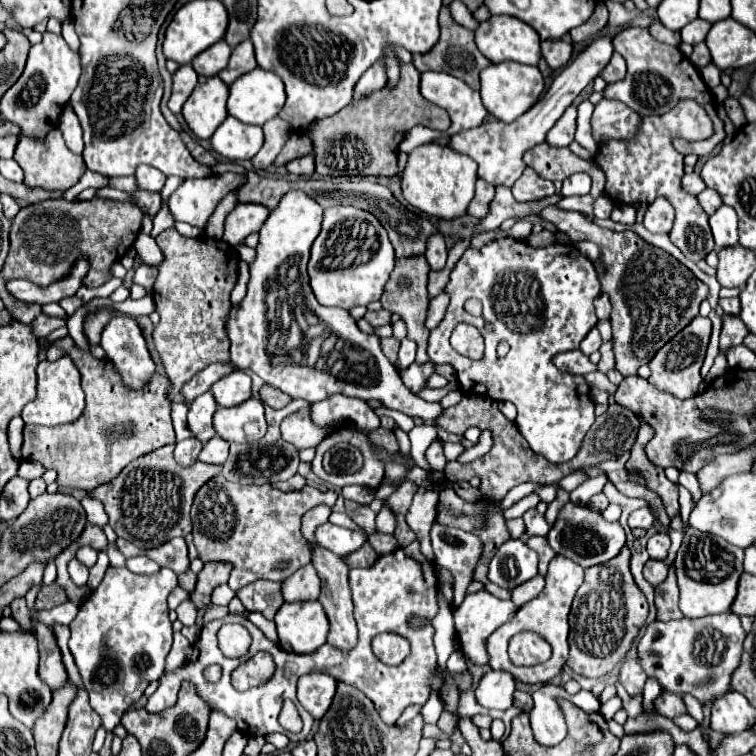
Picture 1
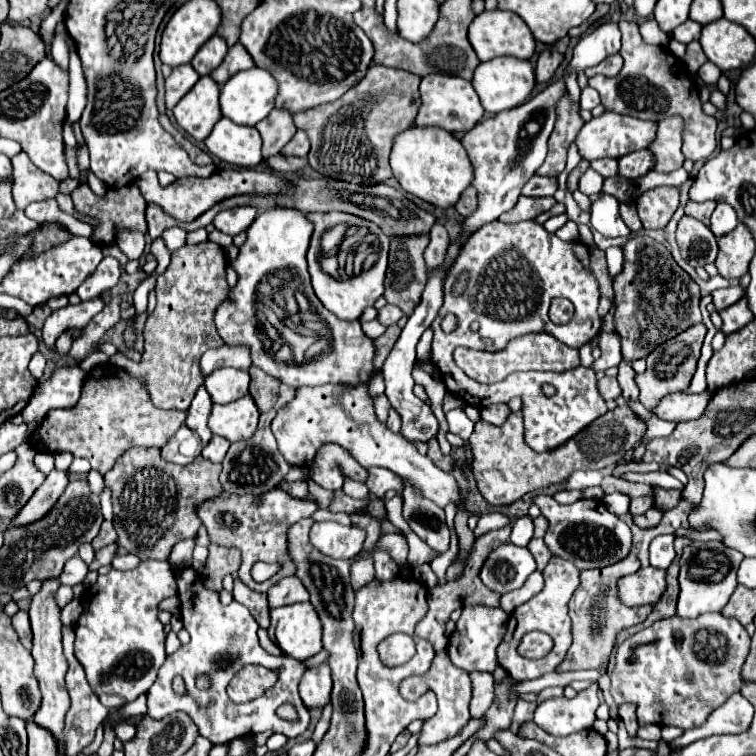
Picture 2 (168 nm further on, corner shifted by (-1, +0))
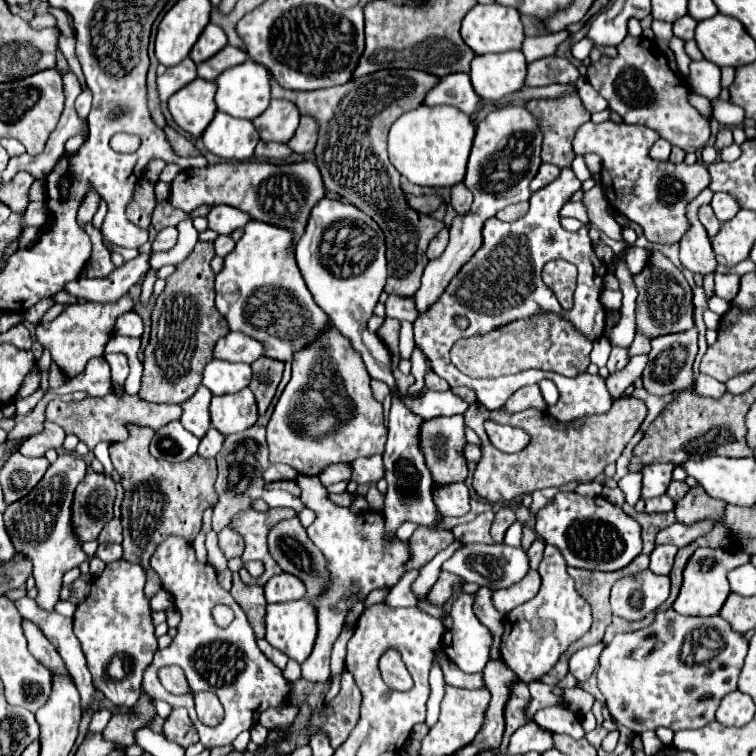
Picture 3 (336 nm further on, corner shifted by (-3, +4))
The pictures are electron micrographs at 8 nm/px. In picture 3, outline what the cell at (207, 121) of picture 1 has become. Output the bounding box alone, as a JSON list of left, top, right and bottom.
[168,79,216,137]

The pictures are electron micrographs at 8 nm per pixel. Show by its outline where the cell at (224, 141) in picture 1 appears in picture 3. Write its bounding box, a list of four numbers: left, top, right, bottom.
[202,113,260,161]

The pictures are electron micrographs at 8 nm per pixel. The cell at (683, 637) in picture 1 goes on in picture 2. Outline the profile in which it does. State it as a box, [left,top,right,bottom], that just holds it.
[610,613,750,729]

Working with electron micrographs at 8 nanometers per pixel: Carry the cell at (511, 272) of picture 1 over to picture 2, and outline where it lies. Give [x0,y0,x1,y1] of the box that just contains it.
[432,221,608,449]

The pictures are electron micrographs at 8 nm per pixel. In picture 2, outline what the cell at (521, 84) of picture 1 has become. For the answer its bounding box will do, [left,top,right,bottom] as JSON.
[472,57,536,115]

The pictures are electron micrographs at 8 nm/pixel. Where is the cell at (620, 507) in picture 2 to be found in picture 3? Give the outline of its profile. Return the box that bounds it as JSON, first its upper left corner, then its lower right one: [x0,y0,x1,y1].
[618,473,642,505]

